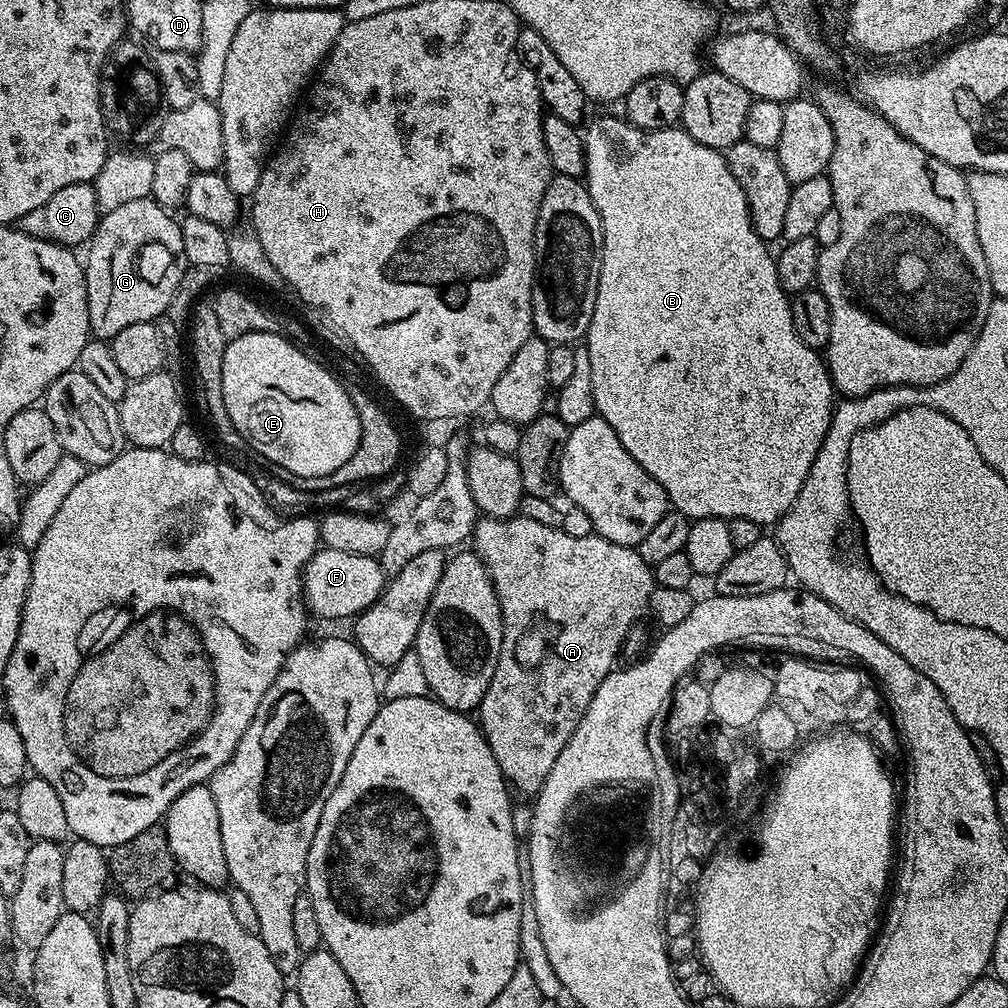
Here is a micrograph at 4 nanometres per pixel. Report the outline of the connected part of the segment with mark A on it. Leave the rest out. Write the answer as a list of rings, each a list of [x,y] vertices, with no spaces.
[[[524,515],[477,519],[470,544],[490,574],[504,627],[498,666],[480,703],[478,723],[505,781],[528,796],[524,798],[532,798],[544,785],[550,766],[554,766],[566,742],[570,742],[594,690],[613,671],[612,663],[632,623],[646,616],[654,572],[635,547],[627,548],[595,534],[570,538],[563,528],[551,528]]]

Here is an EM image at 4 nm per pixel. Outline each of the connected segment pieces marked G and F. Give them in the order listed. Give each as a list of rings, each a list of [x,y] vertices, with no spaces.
[[[134,198],[134,202],[101,215],[86,248],[88,260],[86,256],[83,261],[88,326],[93,337],[108,342],[118,330],[126,330],[134,322],[156,322],[165,315],[178,282],[189,268],[186,250],[182,250],[180,220],[172,216],[151,198]]]
[[[324,546],[313,554],[310,562],[306,562],[302,577],[302,600],[313,617],[344,620],[347,616],[355,618],[365,612],[383,594],[385,587],[386,573],[377,557]]]

